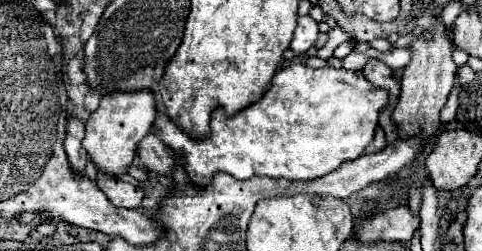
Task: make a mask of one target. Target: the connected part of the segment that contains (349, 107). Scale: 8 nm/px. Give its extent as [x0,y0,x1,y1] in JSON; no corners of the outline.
[155,64,389,186]

